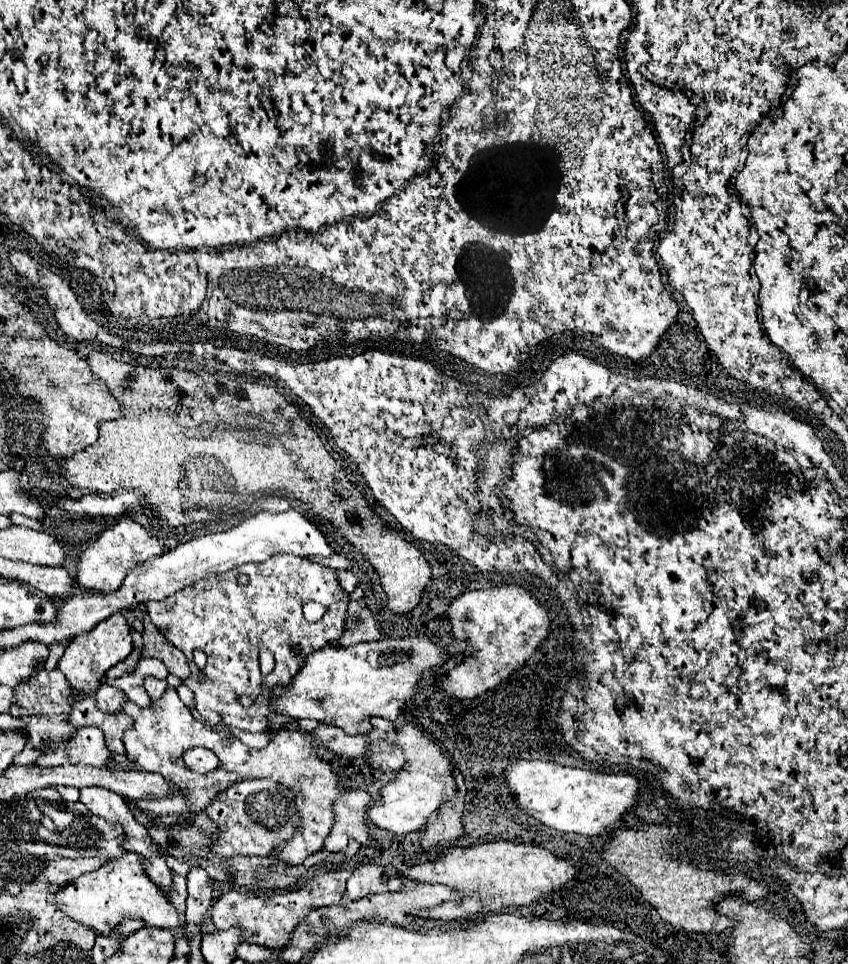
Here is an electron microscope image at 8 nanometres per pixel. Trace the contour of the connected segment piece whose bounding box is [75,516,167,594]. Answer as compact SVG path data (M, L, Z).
M119 516L119 518L107 518L107 522L111 522L109 528L105 528L97 540L93 540L81 554L79 554L79 562L77 562L77 586L85 588L85 590L93 590L99 594L107 594L107 592L115 592L127 572L143 562L147 562L153 556L161 556L163 552L167 552L167 548L163 544L159 544L157 538L153 538L151 534L147 534L131 516Z

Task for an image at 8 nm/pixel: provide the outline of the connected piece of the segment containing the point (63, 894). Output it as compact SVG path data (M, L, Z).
M127 852L121 858L107 860L107 864L103 864L95 872L71 880L71 884L65 884L59 892L55 892L53 902L69 918L83 924L85 928L91 928L95 934L103 936L109 936L111 930L125 916L143 920L147 926L157 926L167 930L175 930L181 926L177 910L167 902L167 894L155 888L155 884L151 884L141 866L139 856L133 852Z

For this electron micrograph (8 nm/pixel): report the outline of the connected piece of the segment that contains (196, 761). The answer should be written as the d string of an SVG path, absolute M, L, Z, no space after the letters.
M189 748L183 754L183 760L185 760L189 770L199 772L199 774L207 774L207 772L217 768L217 758L207 748Z

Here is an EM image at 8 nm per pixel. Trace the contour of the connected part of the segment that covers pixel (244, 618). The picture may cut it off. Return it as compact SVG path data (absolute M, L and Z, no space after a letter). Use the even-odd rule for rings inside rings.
M277 554L271 556L265 562L257 564L245 564L235 570L229 570L225 574L199 580L173 596L165 598L163 602L147 602L147 612L151 622L165 634L165 638L181 650L191 666L191 676L183 680L187 688L195 692L195 708L199 710L201 718L215 726L215 724L225 724L225 726L235 726L245 732L275 732L283 728L291 718L277 716L267 708L267 700L259 698L259 690L263 686L277 686L277 684L287 684L299 672L303 666L303 658L315 650L321 650L327 644L335 644L339 634L343 632L345 618L347 618L347 602L349 594L339 586L337 576L331 568L319 566L309 562L307 558L299 556L289 556L289 554ZM307 602L321 602L325 606L325 616L319 622L307 622L301 608ZM259 648L267 648L275 656L275 668L271 674L263 676L259 670ZM193 650L203 650L207 654L207 664L205 664L205 678L201 678L201 670L193 664ZM237 696L253 696L255 702L249 708L243 708L237 702Z

